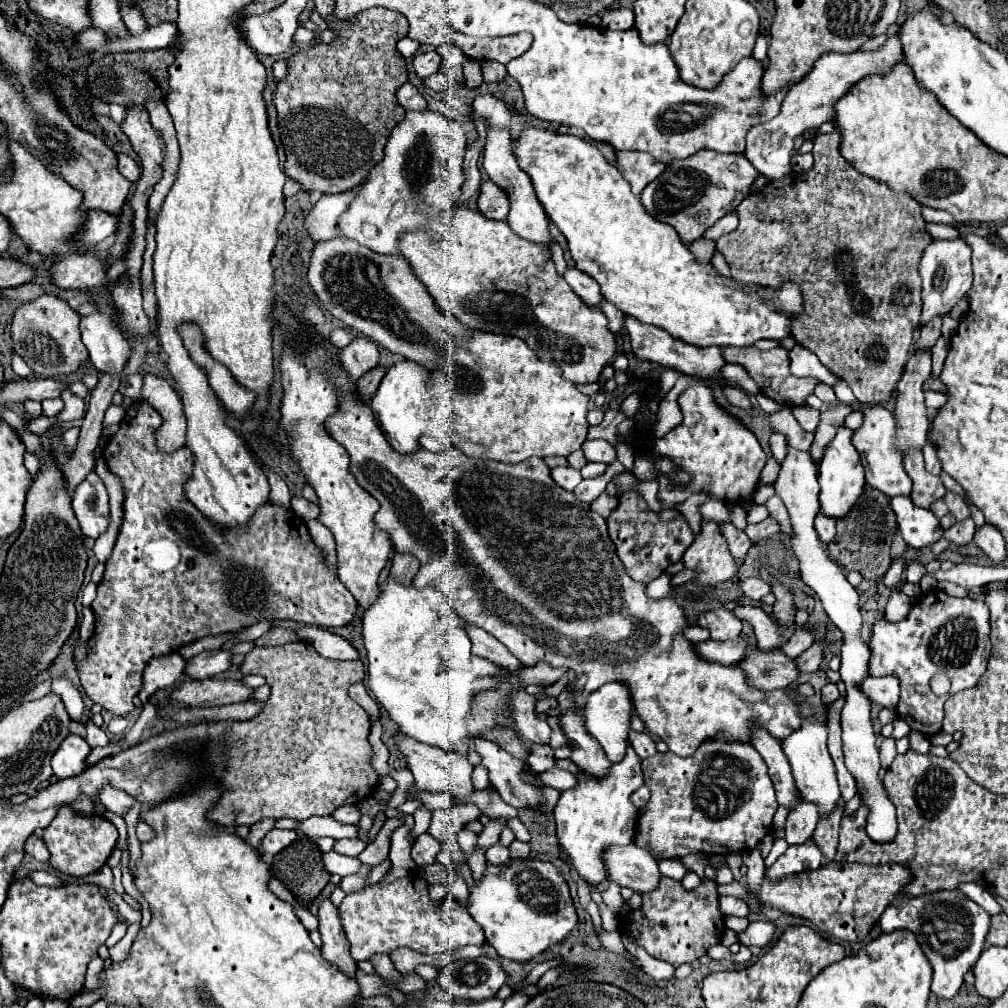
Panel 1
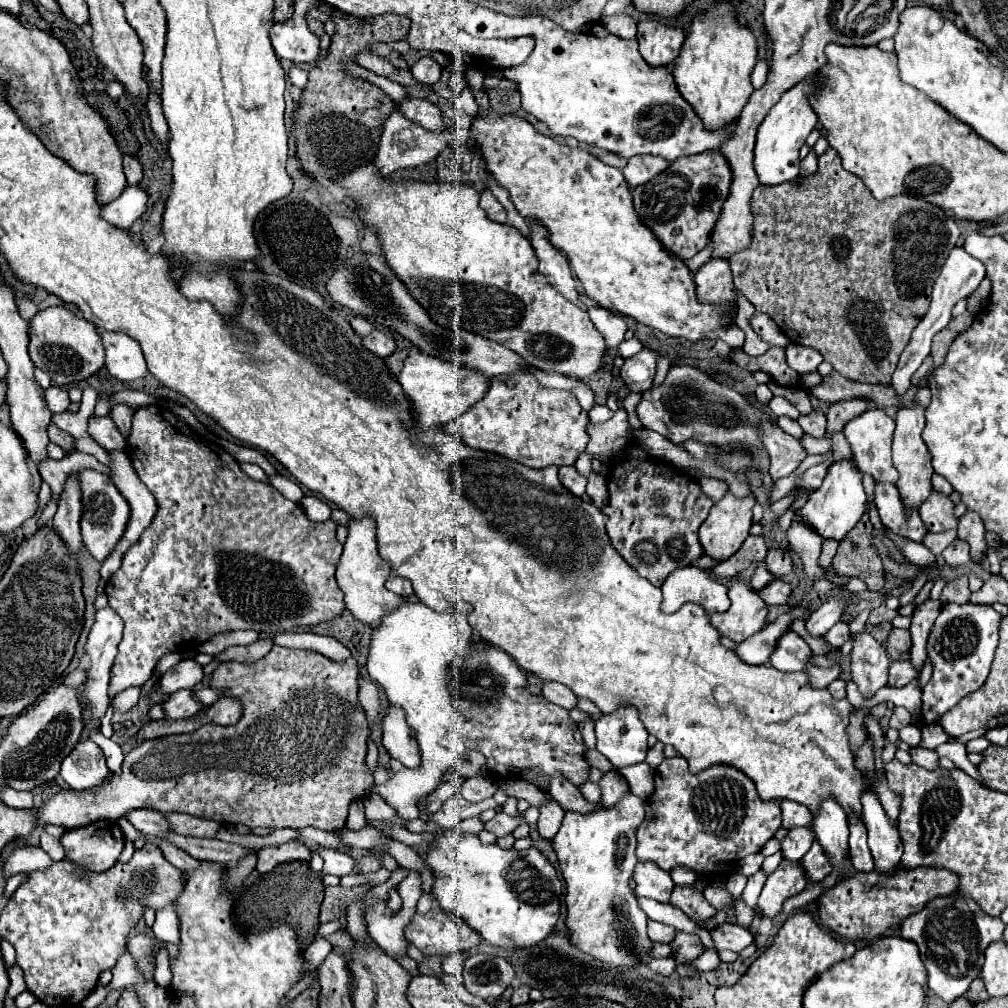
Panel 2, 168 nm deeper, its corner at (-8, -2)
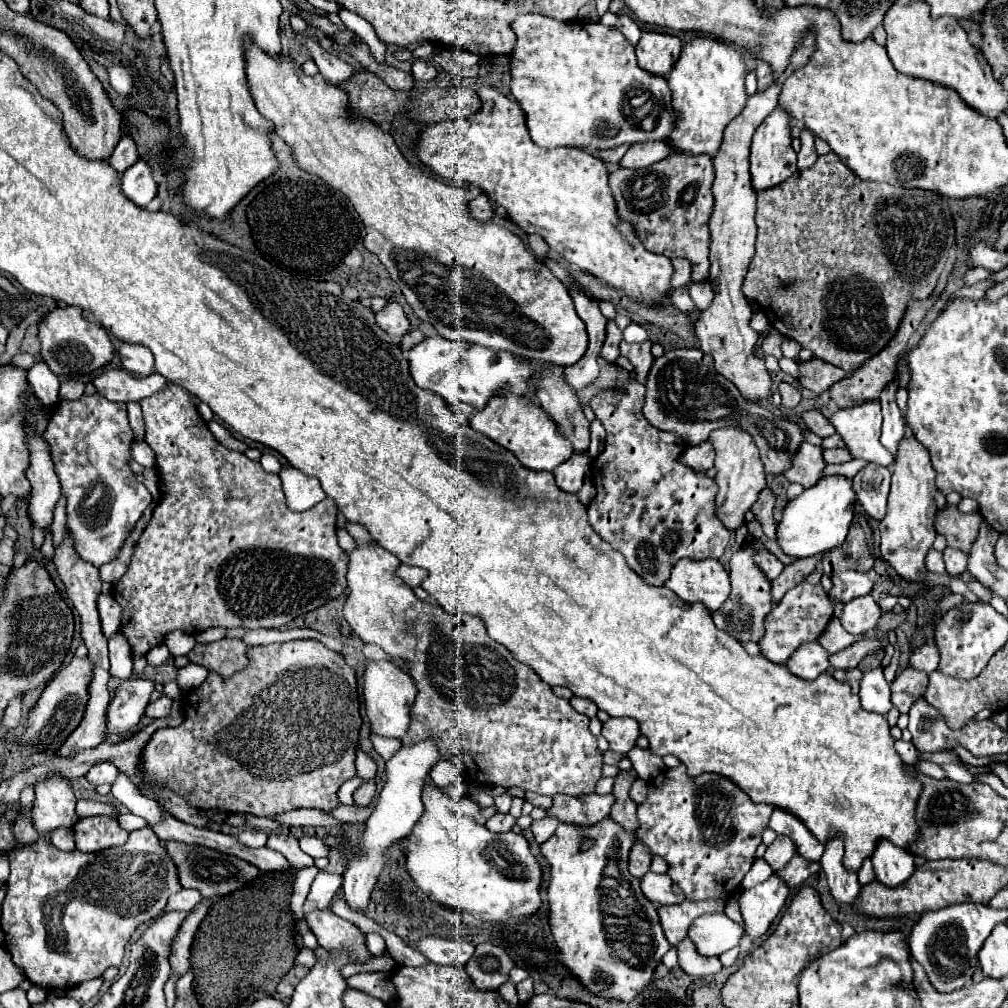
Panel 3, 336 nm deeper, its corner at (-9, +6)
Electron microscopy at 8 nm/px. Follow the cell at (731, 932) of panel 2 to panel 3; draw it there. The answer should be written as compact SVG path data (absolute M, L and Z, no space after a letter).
M703 914L693 920L687 936L693 942L697 954L721 956L739 944L743 932L741 924L733 922L725 914Z

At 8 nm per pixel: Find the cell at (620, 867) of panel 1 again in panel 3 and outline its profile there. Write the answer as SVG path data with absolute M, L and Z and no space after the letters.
M647 872L641 878L641 888L645 892L645 896L659 904L659 906L667 906L667 904L679 904L685 900L683 890L667 876L667 874L655 874L655 872Z

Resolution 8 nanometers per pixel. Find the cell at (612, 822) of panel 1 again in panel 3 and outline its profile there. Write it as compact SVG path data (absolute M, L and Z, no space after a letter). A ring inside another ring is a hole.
M603 820L601 824L589 828L589 832L569 828L569 824L559 824L557 832L541 844L541 854L549 864L549 926L561 964L585 986L587 992L593 992L605 1000L619 1000L623 1004L629 1004L649 986L663 954L671 950L671 944L661 930L657 908L643 894L639 880L627 870L629 844L629 834L613 820ZM581 836L593 836L595 846L589 848L589 852L577 852L577 840L581 840Z

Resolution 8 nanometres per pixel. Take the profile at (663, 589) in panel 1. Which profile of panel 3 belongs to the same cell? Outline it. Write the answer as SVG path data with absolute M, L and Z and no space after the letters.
M685 558L677 564L677 568L673 568L673 576L665 582L665 586L669 590L673 590L683 602L687 602L687 604L701 602L709 612L715 612L729 596L729 576L719 560L689 560L689 558Z

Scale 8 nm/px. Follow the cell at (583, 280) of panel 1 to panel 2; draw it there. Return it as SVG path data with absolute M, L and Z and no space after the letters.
M590 306L588 316L594 322L596 330L604 336L608 348L616 348L624 340L624 334L628 328L620 314L608 312L608 308L602 308L602 306Z

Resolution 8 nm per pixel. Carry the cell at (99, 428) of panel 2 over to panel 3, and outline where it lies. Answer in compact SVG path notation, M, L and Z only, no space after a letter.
M99 394L81 396L73 402L63 400L55 404L43 438L49 444L61 492L67 498L67 530L73 538L73 548L81 560L101 568L115 560L143 510L153 500L129 468L135 438L125 404L111 402Z

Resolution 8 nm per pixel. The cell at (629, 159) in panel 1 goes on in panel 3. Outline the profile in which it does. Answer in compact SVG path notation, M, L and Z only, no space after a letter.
M637 142L631 144L631 148L625 152L621 158L623 168L647 168L655 162L661 162L663 158L669 156L669 146L667 142Z

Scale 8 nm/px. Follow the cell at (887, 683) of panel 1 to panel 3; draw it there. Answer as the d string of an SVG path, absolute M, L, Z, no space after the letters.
M925 644L925 648L919 648L917 652L911 652L909 664L913 668L921 668L923 672L933 672L939 666L939 650L935 644Z

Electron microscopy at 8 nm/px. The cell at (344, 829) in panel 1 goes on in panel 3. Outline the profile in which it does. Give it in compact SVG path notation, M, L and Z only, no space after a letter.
M373 780L363 782L363 784L355 790L355 794L353 794L355 802L361 804L361 806L369 806L371 800L373 800L373 796L375 796L375 782L373 782Z

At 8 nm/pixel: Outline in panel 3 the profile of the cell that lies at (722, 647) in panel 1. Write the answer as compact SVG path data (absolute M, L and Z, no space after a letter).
M801 582L797 588L789 590L781 602L765 618L765 636L759 642L763 656L775 664L787 664L793 652L805 642L817 642L829 620L833 618L833 604L829 602L821 584Z

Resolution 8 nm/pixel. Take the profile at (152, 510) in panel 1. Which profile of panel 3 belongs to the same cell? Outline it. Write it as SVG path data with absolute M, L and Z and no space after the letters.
M167 382L163 390L159 390L153 396L141 400L141 408L143 408L143 420L145 420L145 442L155 452L157 470L159 470L161 480L163 480L163 496L159 498L159 504L153 510L153 518L139 538L139 544L135 548L129 570L125 572L121 582L117 582L111 590L113 598L119 602L119 606L123 610L123 614L121 614L121 634L129 640L133 654L145 656L153 646L161 644L165 634L171 632L171 630L183 630L187 634L197 636L197 634L205 632L207 628L237 628L237 626L243 626L243 628L281 628L281 626L289 624L293 618L307 614L307 612L323 606L325 602L329 602L329 600L333 600L333 598L337 598L345 592L345 588L347 588L345 576L347 576L349 558L347 558L345 550L337 544L337 528L335 528L337 506L335 506L333 500L325 498L317 506L313 506L305 512L289 510L285 506L285 494L281 492L279 476L265 472L259 462L249 460L245 454L227 450L225 446L217 444L217 440L209 432L205 420L199 416L195 404L191 402L191 392L187 392L183 386L179 386L175 382Z

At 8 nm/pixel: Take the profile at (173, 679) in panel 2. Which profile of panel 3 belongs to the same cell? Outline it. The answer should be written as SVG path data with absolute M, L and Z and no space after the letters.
M131 678L119 684L107 706L105 736L121 736L135 728L153 692L153 680Z

